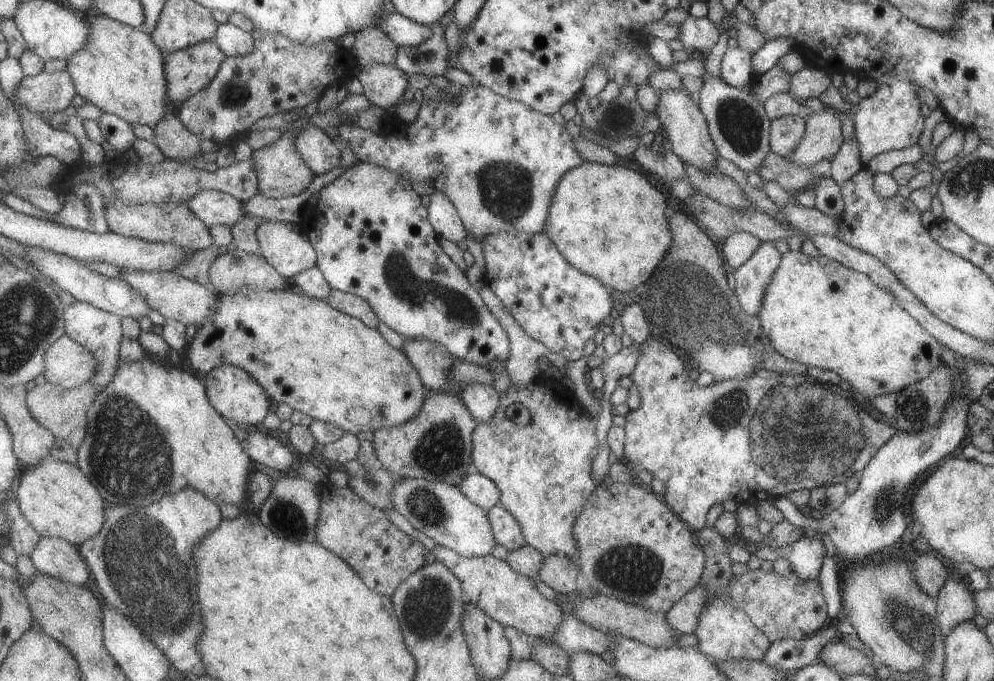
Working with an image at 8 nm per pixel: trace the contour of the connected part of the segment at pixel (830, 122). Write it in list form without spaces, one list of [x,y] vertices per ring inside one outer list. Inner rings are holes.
[[[826,107],[821,112],[811,112],[807,118],[804,119],[805,128],[803,136],[799,138],[799,144],[795,146],[793,152],[789,152],[789,156],[785,160],[789,160],[795,166],[813,166],[823,159],[831,159],[835,156],[843,144],[841,123],[837,117],[839,112]]]

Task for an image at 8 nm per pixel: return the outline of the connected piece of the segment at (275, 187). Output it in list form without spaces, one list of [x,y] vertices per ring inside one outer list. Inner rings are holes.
[[[289,130],[287,134],[281,136],[279,142],[275,142],[275,144],[261,149],[253,150],[252,157],[253,160],[255,160],[255,170],[257,170],[257,176],[260,180],[260,192],[270,199],[281,200],[282,198],[303,194],[305,190],[309,188],[311,180],[316,176],[313,170],[307,166],[307,161],[303,160],[303,157],[299,154],[299,150],[297,150],[295,146],[295,136],[289,134]]]

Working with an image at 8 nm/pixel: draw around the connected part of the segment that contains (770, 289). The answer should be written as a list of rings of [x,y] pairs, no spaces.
[[[801,251],[781,253],[779,264],[763,290],[763,300],[756,315],[773,350],[785,360],[835,372],[869,399],[896,394],[909,384],[923,380],[929,365],[941,356],[941,343],[923,330],[887,290],[877,288],[864,274],[821,254],[810,257]]]

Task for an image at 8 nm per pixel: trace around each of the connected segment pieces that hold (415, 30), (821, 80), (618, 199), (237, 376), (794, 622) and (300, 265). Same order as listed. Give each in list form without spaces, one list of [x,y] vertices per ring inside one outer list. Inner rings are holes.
[[[399,11],[383,16],[377,27],[384,30],[399,46],[421,46],[434,34],[431,26],[415,22]]]
[[[805,64],[801,70],[791,76],[787,94],[797,102],[817,98],[830,83],[836,83],[832,75],[828,75],[821,68]]]
[[[584,161],[581,166],[566,172],[553,196],[553,204],[546,224],[546,233],[555,241],[557,248],[567,257],[569,264],[599,279],[607,288],[633,290],[641,286],[659,264],[659,260],[671,246],[671,233],[665,216],[665,196],[651,186],[643,174],[625,166],[603,166]]]
[[[219,365],[219,368],[207,374],[205,383],[211,404],[214,404],[217,412],[229,420],[235,420],[240,427],[254,429],[257,424],[265,420],[267,414],[274,411],[274,403],[270,396],[267,396],[265,388],[239,366]]]
[[[748,569],[745,574],[733,575],[725,594],[731,598],[733,608],[743,610],[755,628],[758,628],[770,643],[785,639],[799,640],[811,636],[814,632],[819,632],[829,621],[817,578],[801,580],[793,573],[779,575],[775,571]]]
[[[269,221],[258,226],[258,239],[263,255],[275,270],[292,280],[301,272],[313,268],[318,263],[318,252],[311,242],[309,235],[303,234],[299,229],[300,225],[286,223],[283,221]]]

